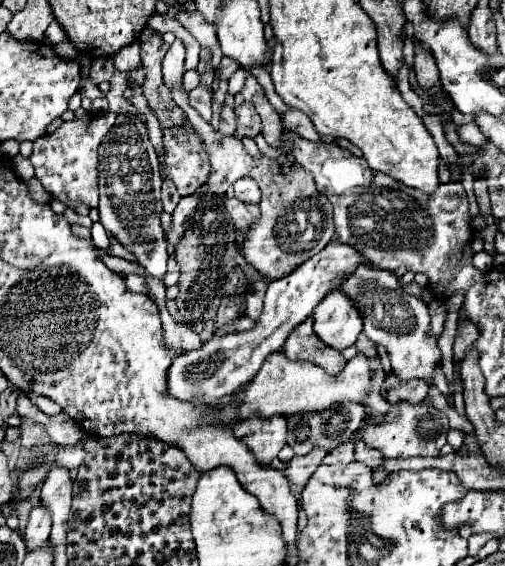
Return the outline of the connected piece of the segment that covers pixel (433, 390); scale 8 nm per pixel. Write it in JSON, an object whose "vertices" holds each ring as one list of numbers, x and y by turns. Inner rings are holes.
{"vertices":[[430,385,428,395,426,395,426,399,422,403,430,403,430,407,438,407,438,411,446,411,446,405,448,405,446,397,438,391,436,385]]}

